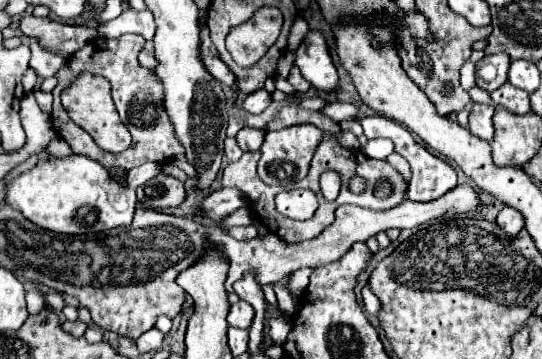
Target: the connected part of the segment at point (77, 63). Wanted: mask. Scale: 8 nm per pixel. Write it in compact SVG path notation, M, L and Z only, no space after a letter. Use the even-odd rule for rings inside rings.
M123 35L119 39L103 39L103 37L99 37L93 43L89 43L87 47L79 49L75 55L71 55L71 59L67 59L65 65L55 73L57 85L53 89L55 101L53 101L53 113L51 113L53 129L57 131L57 135L61 135L69 143L73 153L87 155L87 157L99 161L105 169L119 167L123 171L123 175L125 175L125 181L121 181L123 187L127 185L127 173L131 171L131 167L137 167L137 165L141 165L145 161L165 163L165 161L169 161L175 155L185 151L181 147L181 143L177 141L177 137L173 133L173 127L171 127L171 121L169 121L169 117L165 113L161 83L151 75L149 69L141 67L139 61L137 61L137 55L139 55L143 43L145 43L145 39L139 37L139 35ZM79 71L91 71L91 73L103 75L103 77L107 77L111 81L115 107L121 113L123 125L129 129L129 133L133 137L133 143L131 143L131 147L127 151L123 151L119 155L113 155L113 153L107 153L107 151L99 149L99 145L91 139L89 133L85 133L71 119L67 119L67 111L61 107L61 101L59 101L59 93L61 93L61 89L65 85L69 85L69 81L75 75L79 75Z

